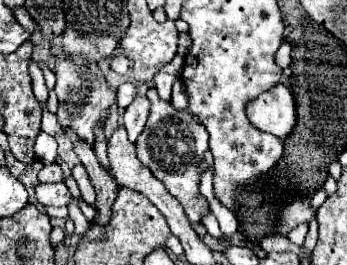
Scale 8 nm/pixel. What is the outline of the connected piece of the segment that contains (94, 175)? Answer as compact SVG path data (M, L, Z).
M74 145L74 151L76 155L80 157L86 173L88 173L88 179L96 191L96 201L94 201L94 209L96 209L96 219L94 223L98 225L106 225L110 221L110 207L112 207L112 201L116 197L116 191L118 191L118 185L114 181L112 175L108 175L102 165L98 163L96 159L96 153L94 153L94 147L88 149L88 145Z

